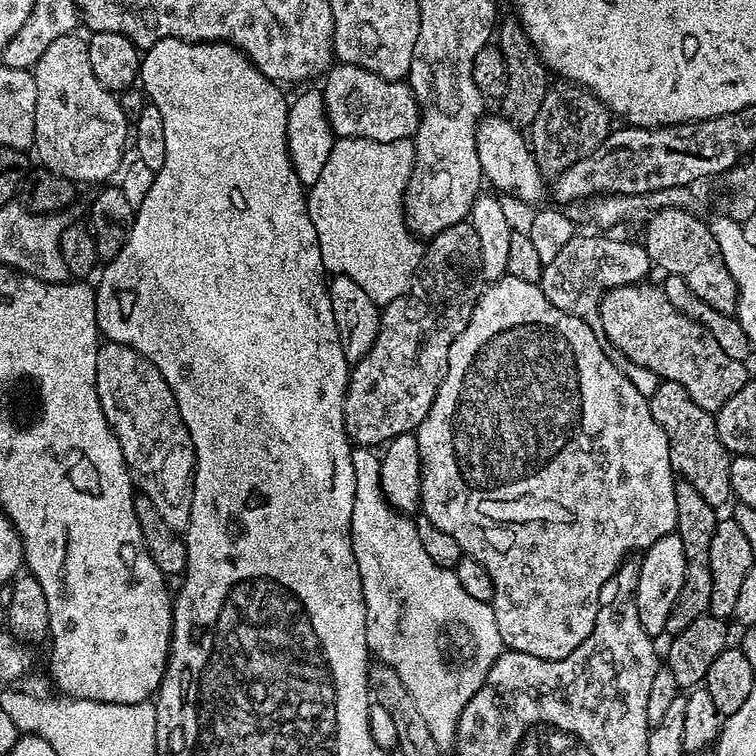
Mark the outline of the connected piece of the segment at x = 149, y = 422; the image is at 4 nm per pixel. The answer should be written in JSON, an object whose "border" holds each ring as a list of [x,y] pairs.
{"border":[[[111,342],[101,343],[100,353],[98,354],[98,362],[96,363],[96,389],[98,390],[98,400],[102,402],[102,410],[108,419],[108,425],[112,428],[112,433],[118,438],[118,442],[122,446],[122,458],[126,462],[129,474],[132,475],[133,485],[138,489],[139,495],[150,498],[150,502],[154,502],[154,507],[158,509],[158,514],[162,514],[162,522],[166,522],[166,526],[177,530],[187,529],[190,522],[190,506],[194,498],[194,474],[196,473],[196,451],[192,445],[190,434],[184,425],[182,414],[178,410],[178,402],[174,398],[171,386],[166,382],[166,378],[162,378],[159,370],[148,361],[142,354],[138,354],[133,348],[127,348],[124,344],[114,344]]]}

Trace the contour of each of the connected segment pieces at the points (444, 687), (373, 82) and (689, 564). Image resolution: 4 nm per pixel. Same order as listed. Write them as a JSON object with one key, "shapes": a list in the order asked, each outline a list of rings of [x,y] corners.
{"shapes":[[[[363,446],[353,447],[352,461],[354,462],[354,478],[356,479],[356,489],[354,490],[354,514],[352,515],[352,545],[354,546],[354,558],[358,562],[358,574],[362,578],[362,594],[364,595],[364,605],[366,606],[366,642],[368,651],[379,663],[389,664],[406,682],[406,690],[410,690],[410,698],[414,698],[414,703],[418,706],[418,711],[422,713],[422,719],[425,720],[430,735],[438,746],[445,750],[451,749],[456,742],[456,727],[458,718],[462,710],[466,710],[466,702],[478,694],[482,682],[486,682],[486,674],[494,666],[494,662],[499,658],[500,653],[505,651],[502,642],[502,634],[498,634],[498,618],[494,618],[494,610],[489,602],[478,602],[478,598],[473,598],[471,594],[466,594],[462,582],[458,582],[455,571],[450,568],[438,566],[431,560],[426,550],[422,546],[422,541],[418,538],[418,530],[415,523],[407,515],[401,514],[388,503],[382,490],[380,481],[380,457],[379,451],[365,448]]],[[[333,63],[323,77],[324,109],[337,137],[357,136],[374,142],[394,142],[415,137],[420,107],[404,80],[387,80],[362,66]]],[[[677,479],[676,482],[676,505],[678,514],[676,515],[675,535],[682,538],[682,551],[686,553],[686,582],[682,582],[682,590],[678,593],[678,602],[674,602],[674,610],[670,610],[670,618],[666,618],[666,633],[669,637],[682,634],[682,630],[686,630],[686,626],[691,626],[698,618],[708,615],[710,590],[714,583],[710,579],[710,542],[714,539],[714,530],[718,519],[717,509],[712,508],[710,502],[706,502],[706,498],[702,498],[702,494],[698,494],[698,490],[694,490],[694,486],[690,486],[690,482],[682,479]]]]}

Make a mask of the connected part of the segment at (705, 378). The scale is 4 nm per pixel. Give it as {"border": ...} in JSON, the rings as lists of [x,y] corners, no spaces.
{"border":[[[652,282],[627,284],[605,292],[600,300],[599,320],[603,339],[613,349],[616,347],[627,363],[654,370],[661,380],[678,382],[702,410],[715,414],[726,398],[734,398],[734,394],[749,382],[749,365],[730,358],[722,346],[718,346],[710,330],[674,310],[674,306],[666,302],[663,287],[656,285],[655,288]]]}

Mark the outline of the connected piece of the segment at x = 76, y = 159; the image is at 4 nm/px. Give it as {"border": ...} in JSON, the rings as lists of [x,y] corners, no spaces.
{"border":[[[80,34],[57,38],[38,58],[31,73],[38,90],[34,106],[34,152],[40,155],[39,163],[81,185],[111,181],[108,179],[121,171],[120,159],[124,147],[130,144],[130,122],[122,114],[119,99],[94,78],[87,39]]]}

